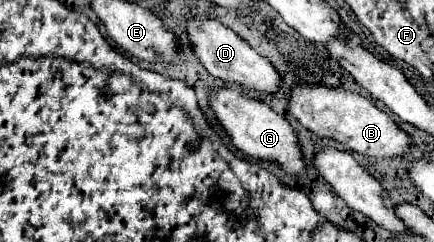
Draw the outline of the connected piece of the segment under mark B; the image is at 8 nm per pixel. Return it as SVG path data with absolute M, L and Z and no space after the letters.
M297 85L289 95L289 113L309 131L321 137L335 139L365 157L405 157L413 147L411 137L385 111L377 109L373 101L365 99L363 95L345 89Z

